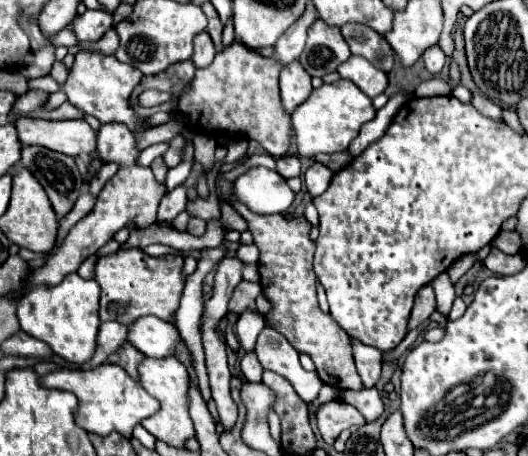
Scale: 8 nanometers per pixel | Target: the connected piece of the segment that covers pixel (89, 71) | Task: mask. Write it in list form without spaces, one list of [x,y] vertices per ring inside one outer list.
[[[79,52],[75,54],[75,62],[67,82],[63,84],[63,92],[67,94],[67,100],[71,104],[75,104],[81,112],[95,116],[99,122],[103,124],[123,122],[131,130],[135,130],[135,126],[139,124],[139,118],[131,114],[129,96],[141,78],[143,74],[135,66],[123,64],[117,58],[107,58],[103,54],[93,54],[93,52]]]

